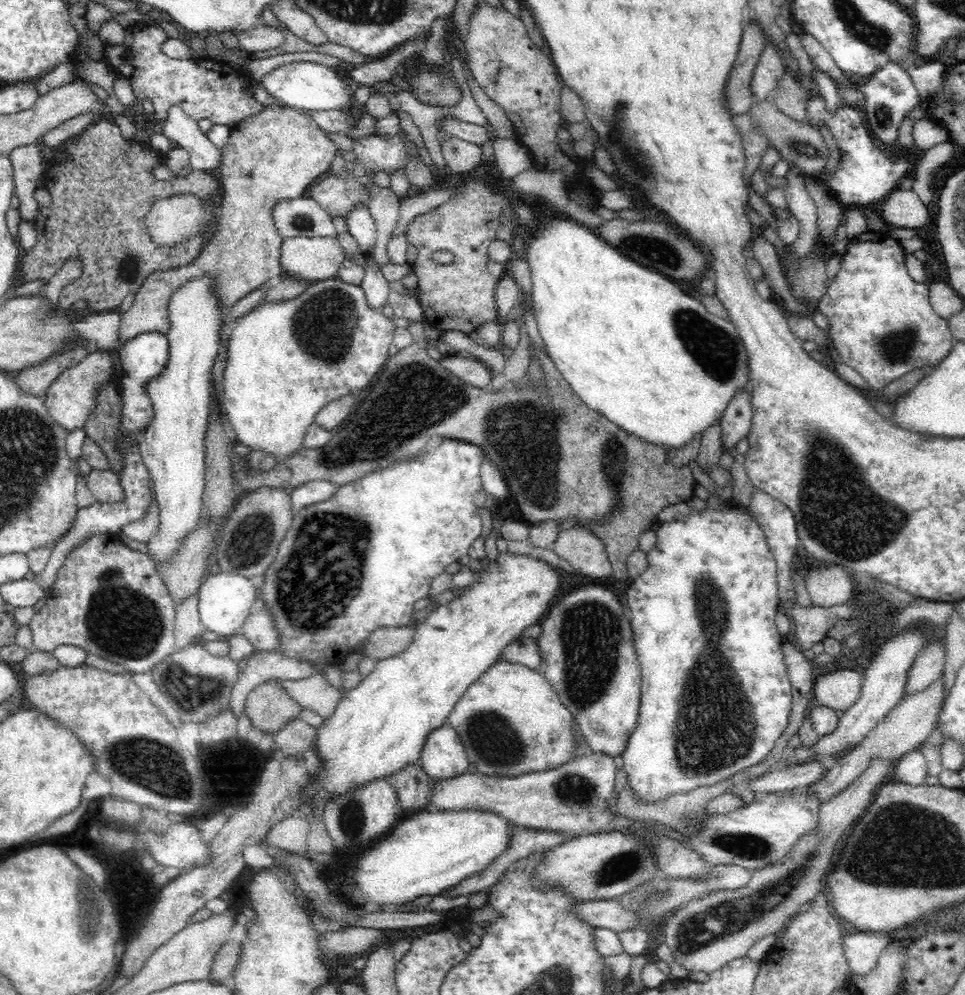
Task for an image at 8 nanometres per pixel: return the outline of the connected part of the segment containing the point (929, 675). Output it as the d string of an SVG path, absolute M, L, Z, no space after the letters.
M930 640L918 655L915 662L908 669L905 694L922 692L940 679L946 660L946 645L942 641Z

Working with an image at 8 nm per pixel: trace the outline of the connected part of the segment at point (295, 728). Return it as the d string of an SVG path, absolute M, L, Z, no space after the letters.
M300 718L288 720L273 736L274 746L282 750L285 756L300 758L304 756L312 742L316 740L317 729L306 724Z

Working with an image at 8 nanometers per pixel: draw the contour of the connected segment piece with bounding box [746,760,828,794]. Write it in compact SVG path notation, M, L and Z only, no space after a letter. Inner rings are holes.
M814 760L806 765L786 765L778 772L770 772L762 777L751 779L746 787L755 794L783 792L790 788L800 788L802 785L826 782L824 774L828 774L824 766Z

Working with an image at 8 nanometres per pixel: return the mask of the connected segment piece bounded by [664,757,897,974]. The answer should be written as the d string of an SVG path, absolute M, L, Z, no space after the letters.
M872 757L872 764L868 764L868 768L851 786L820 805L817 828L792 846L786 860L752 871L748 884L738 890L716 891L707 899L686 904L669 915L665 919L664 936L673 960L689 974L694 971L712 974L728 962L746 956L758 940L784 929L800 913L800 908L810 903L814 894L822 889L824 872L838 838L856 820L856 816L868 808L874 790L890 778L891 767L897 764L896 761Z

